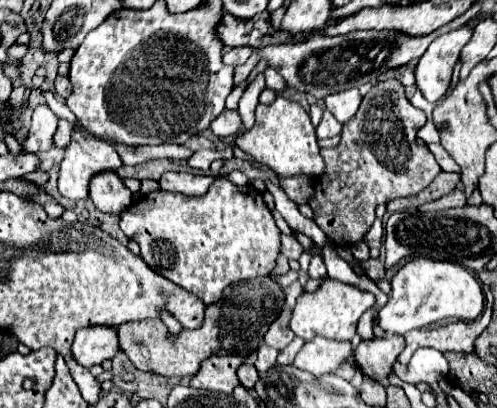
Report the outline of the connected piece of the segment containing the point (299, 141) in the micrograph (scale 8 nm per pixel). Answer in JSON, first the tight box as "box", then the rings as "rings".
{"box":[235,96,325,178],"rings":[[[277,96],[277,100],[269,106],[259,104],[255,126],[249,132],[237,136],[235,144],[255,162],[271,168],[279,178],[291,178],[297,174],[321,176],[325,170],[309,114],[297,102],[285,100],[283,96]]]}

